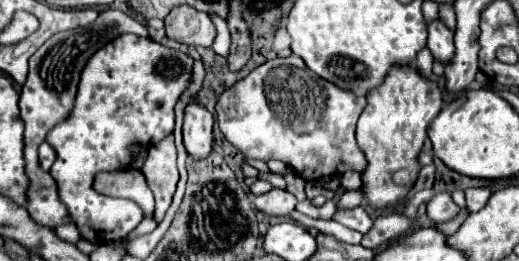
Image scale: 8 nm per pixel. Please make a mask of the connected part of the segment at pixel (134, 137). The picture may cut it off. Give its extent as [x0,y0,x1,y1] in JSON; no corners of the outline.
[46,34,194,244]

